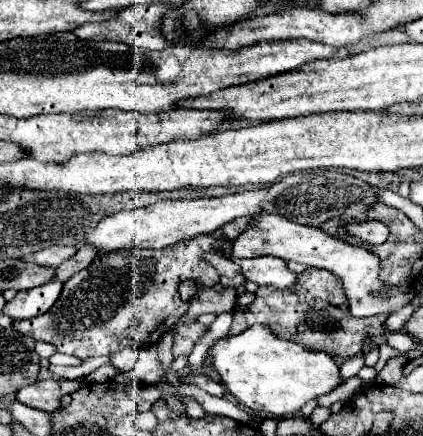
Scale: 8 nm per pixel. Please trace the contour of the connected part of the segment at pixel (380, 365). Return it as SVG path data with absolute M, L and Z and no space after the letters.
M382 344L379 346L379 360L374 366L374 369L379 373L385 366L387 360L401 355L397 350L390 347L388 344Z

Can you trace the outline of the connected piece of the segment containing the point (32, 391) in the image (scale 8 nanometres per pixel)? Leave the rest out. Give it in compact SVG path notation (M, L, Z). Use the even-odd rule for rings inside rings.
M84 378L80 380L40 380L32 386L24 386L16 392L16 400L24 406L38 408L44 412L54 412L60 408L60 398L72 394L84 386Z

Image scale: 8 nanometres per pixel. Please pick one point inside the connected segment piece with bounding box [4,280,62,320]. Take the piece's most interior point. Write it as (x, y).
(36, 301)

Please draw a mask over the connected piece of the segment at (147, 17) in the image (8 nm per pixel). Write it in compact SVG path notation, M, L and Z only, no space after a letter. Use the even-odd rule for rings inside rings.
M128 6L116 12L110 20L98 24L84 24L74 30L80 40L94 42L126 42L132 46L162 50L164 38L156 34L156 22L160 22L160 14L164 14L166 6Z

